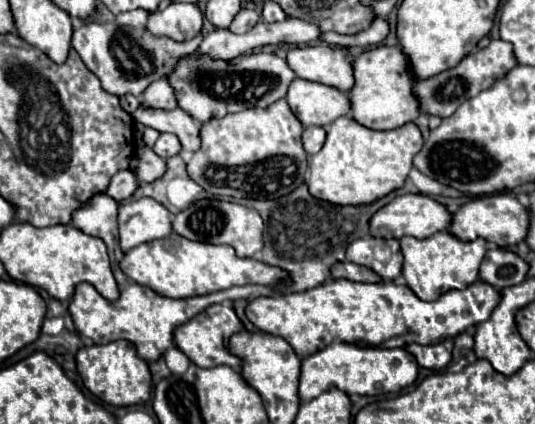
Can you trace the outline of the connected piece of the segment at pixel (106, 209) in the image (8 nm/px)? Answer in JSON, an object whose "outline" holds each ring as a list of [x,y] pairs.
{"outline":[[[95,194],[91,200],[87,200],[83,206],[79,206],[71,214],[71,224],[89,236],[101,238],[107,244],[109,256],[113,262],[113,270],[119,280],[125,280],[123,272],[119,270],[123,252],[119,248],[115,216],[117,216],[117,202],[113,198],[109,198],[107,194]]]}

